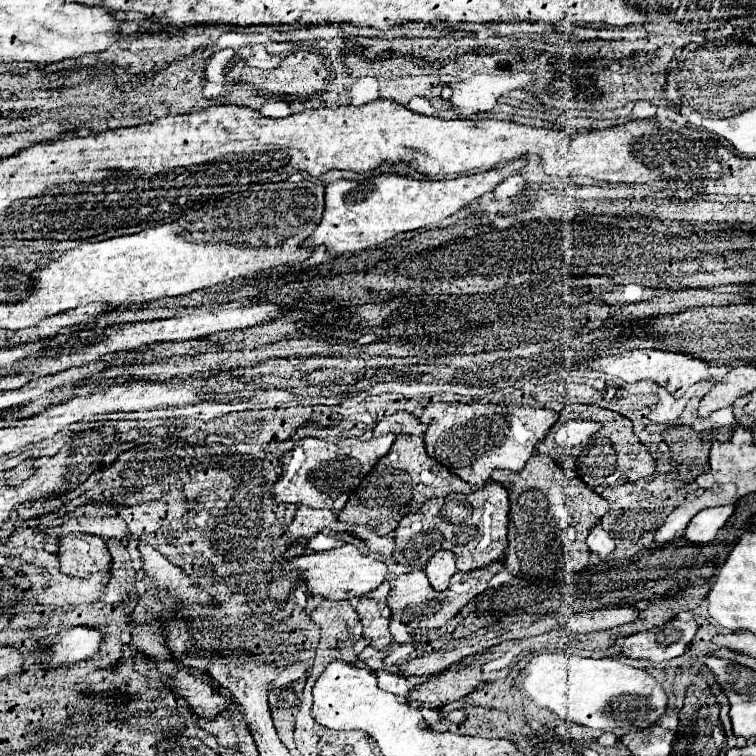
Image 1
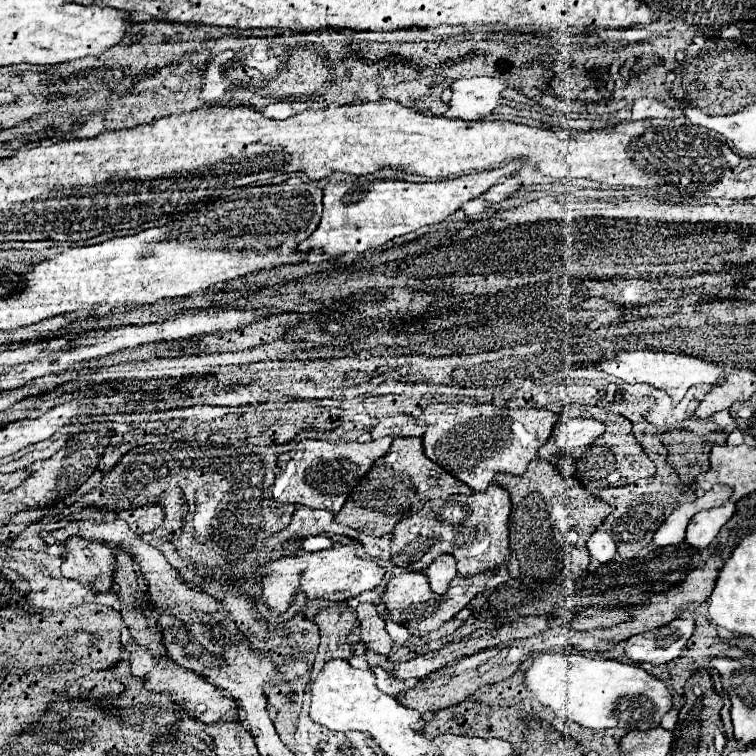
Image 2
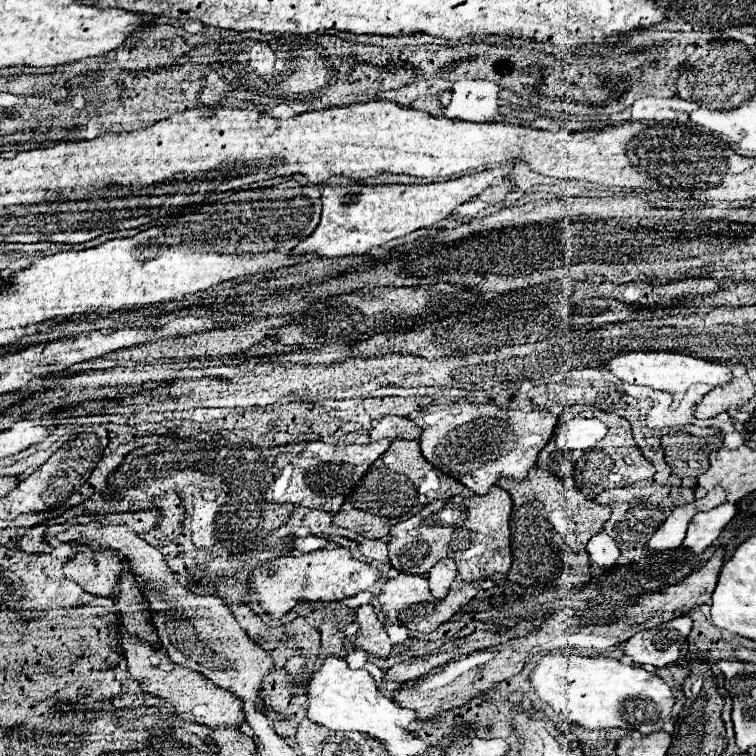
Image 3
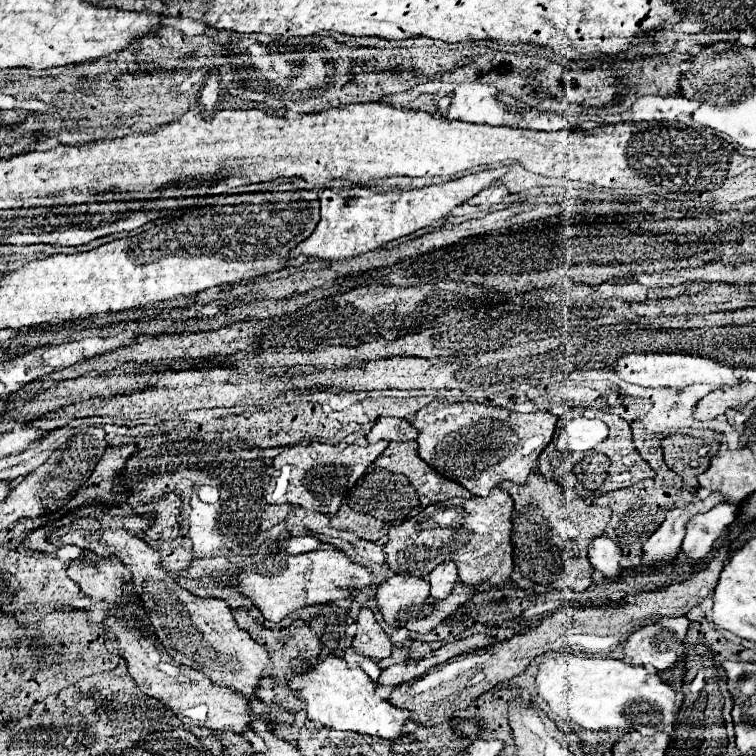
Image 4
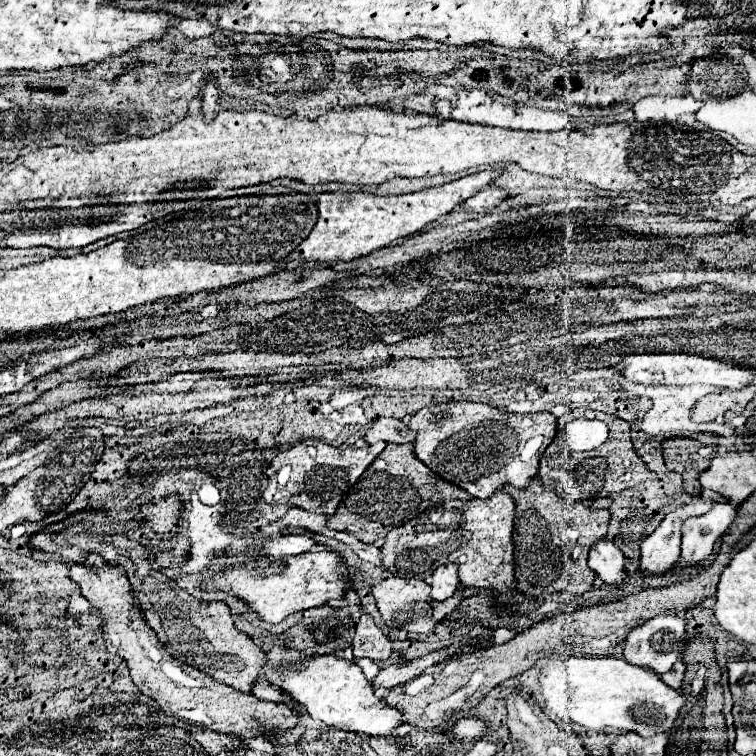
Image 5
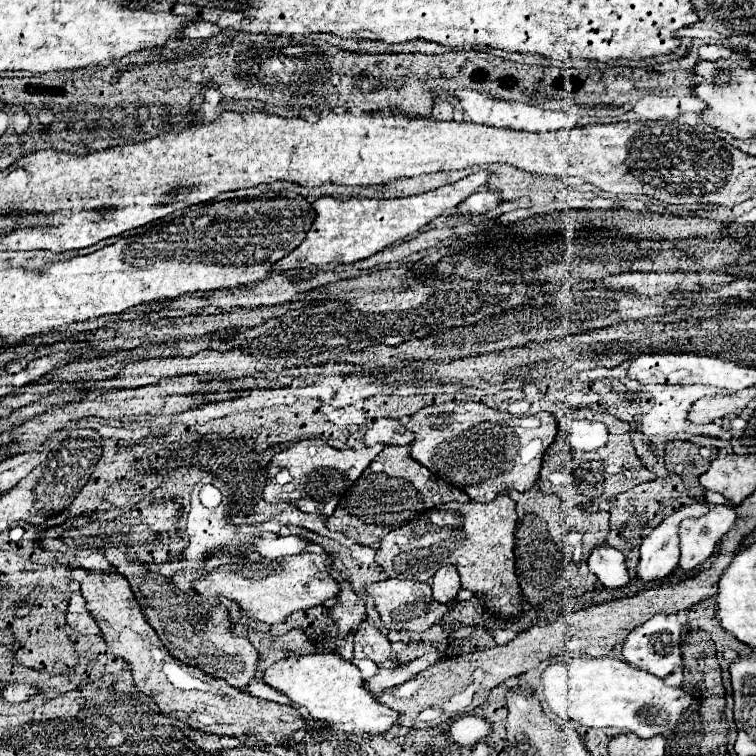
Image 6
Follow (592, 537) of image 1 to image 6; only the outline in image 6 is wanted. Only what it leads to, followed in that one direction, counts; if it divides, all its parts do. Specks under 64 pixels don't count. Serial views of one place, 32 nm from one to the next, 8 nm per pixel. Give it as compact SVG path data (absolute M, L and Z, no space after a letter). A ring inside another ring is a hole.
M610 544L596 546L588 558L588 568L608 588L620 588L628 584L630 576L624 564L624 554Z

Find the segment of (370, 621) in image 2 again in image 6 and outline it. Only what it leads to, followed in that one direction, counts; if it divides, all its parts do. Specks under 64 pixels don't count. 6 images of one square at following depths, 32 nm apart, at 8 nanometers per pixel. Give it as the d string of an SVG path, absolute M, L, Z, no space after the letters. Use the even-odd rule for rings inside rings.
M364 618L354 634L354 658L370 658L382 664L390 660L390 652L390 640L370 622L370 618Z

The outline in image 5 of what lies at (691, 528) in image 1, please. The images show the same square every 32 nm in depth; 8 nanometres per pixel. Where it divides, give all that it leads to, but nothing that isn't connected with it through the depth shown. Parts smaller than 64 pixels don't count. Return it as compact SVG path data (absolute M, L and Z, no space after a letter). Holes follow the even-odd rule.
M728 502L716 504L704 516L688 518L684 522L682 564L694 566L712 554L714 542L728 530L736 518L736 506Z

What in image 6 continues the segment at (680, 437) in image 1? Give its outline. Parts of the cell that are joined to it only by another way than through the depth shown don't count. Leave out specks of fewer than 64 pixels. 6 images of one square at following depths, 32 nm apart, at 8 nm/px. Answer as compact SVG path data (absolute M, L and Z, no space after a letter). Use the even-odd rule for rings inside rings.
M676 440L676 442L668 444L666 456L664 456L668 470L680 474L686 490L694 492L696 498L700 498L704 494L704 488L700 486L698 478L702 472L708 470L708 464L710 464L710 458L704 458L700 454L700 448L702 446L698 446L694 442Z

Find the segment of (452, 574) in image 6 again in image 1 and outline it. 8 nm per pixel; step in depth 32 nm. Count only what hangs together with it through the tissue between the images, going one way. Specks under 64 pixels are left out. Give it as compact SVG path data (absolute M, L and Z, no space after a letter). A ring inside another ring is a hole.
M452 550L436 552L436 556L432 556L432 560L428 560L424 570L426 570L426 576L428 576L434 590L448 588L450 576L456 572L456 556L454 556L454 552Z

